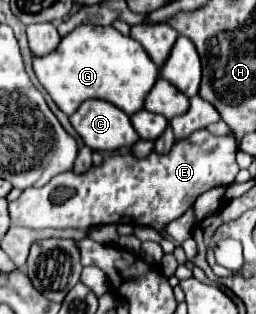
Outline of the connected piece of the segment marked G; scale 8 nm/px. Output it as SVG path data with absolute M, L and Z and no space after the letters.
M79 26L67 36L61 38L55 52L49 52L47 56L33 56L33 72L39 80L39 84L47 90L47 94L53 98L53 102L59 106L61 112L71 116L81 102L89 98L101 98L117 108L121 108L127 116L135 114L139 108L143 108L143 96L149 94L157 80L157 66L151 62L143 46L133 40L131 36L123 36L113 26Z

